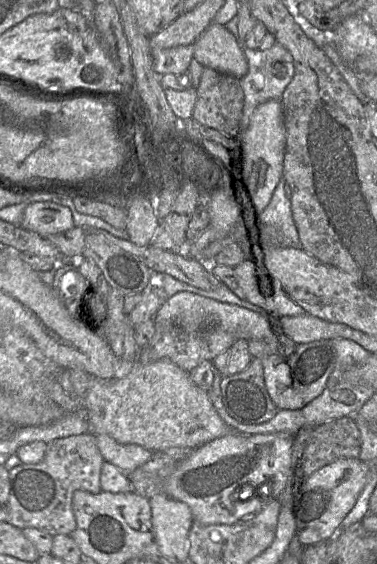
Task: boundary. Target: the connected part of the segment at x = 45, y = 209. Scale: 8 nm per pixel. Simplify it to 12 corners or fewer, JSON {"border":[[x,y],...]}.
{"border":[[32,202],[20,226],[41,236],[73,228],[71,210]]}

